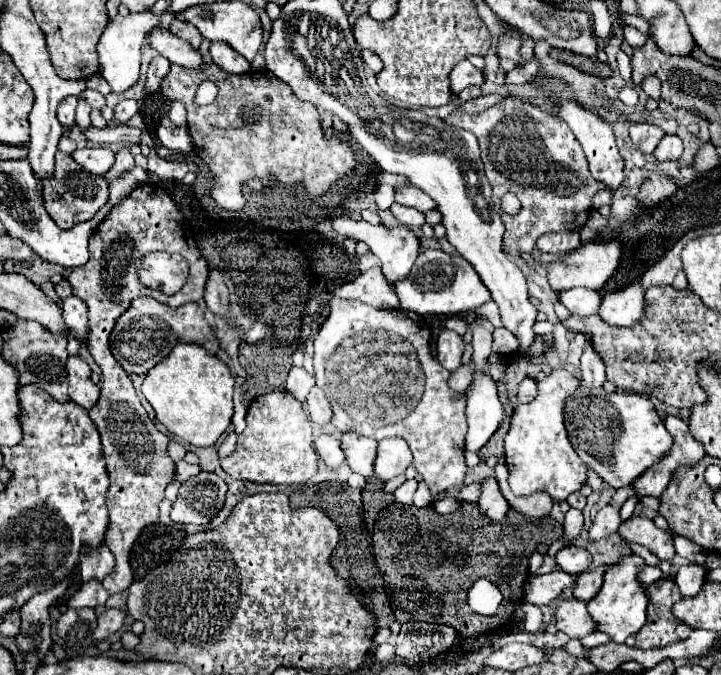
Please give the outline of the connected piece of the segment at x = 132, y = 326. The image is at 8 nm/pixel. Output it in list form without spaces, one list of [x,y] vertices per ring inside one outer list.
[[[142,296],[136,298],[130,304],[130,308],[118,318],[110,336],[110,350],[128,374],[146,374],[152,366],[164,360],[170,354],[170,350],[180,342],[202,344],[210,354],[216,354],[220,350],[216,332],[206,322],[198,304],[190,302],[180,308],[170,308],[168,304],[160,304],[150,296]]]

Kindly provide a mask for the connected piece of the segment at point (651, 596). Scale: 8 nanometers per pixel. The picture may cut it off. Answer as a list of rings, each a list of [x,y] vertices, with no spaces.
[[[662,578],[650,586],[646,586],[648,594],[648,622],[636,634],[636,648],[664,648],[668,644],[678,642],[676,626],[678,620],[672,614],[672,606],[682,598],[676,584],[670,578]]]

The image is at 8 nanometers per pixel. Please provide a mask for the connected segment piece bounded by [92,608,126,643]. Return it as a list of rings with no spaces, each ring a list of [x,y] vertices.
[[[106,608],[100,616],[98,616],[98,628],[93,631],[93,643],[100,642],[104,638],[108,638],[112,632],[120,630],[124,624],[126,614],[120,608]]]

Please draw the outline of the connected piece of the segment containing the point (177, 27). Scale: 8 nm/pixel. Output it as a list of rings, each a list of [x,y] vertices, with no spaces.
[[[174,19],[170,25],[170,31],[184,40],[190,41],[193,48],[199,48],[202,42],[202,36],[198,29],[190,23],[181,22]]]

